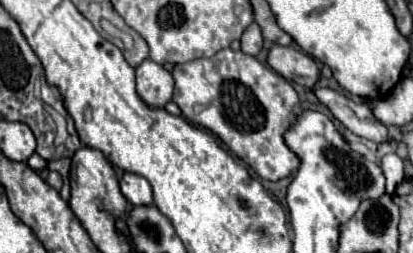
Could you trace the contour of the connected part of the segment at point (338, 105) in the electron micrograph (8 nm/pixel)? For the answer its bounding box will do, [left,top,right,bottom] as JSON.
[313,87,391,143]

